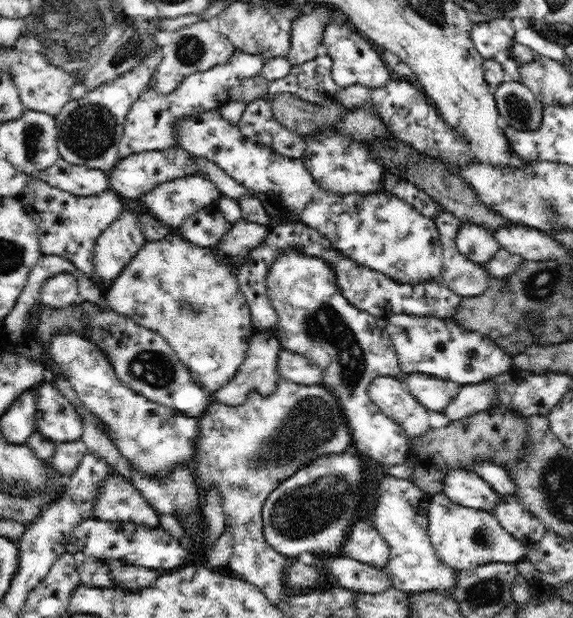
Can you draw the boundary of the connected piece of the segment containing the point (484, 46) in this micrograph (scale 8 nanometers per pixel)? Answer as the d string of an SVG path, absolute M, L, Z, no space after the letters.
M493 18L491 21L475 23L470 30L470 37L485 59L494 59L502 54L508 56L510 48L516 43L513 41L513 30L511 19Z

